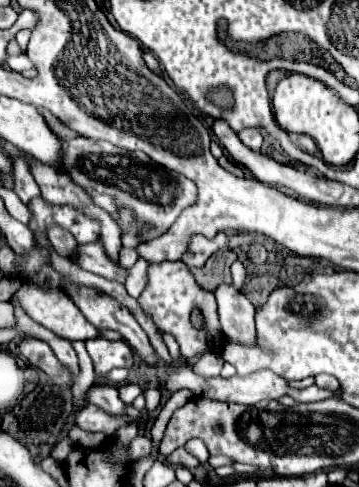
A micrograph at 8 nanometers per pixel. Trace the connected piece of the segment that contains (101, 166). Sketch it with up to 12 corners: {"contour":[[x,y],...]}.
{"contour":[[81,136],[59,168],[143,242],[197,198],[189,178],[143,152]]}

